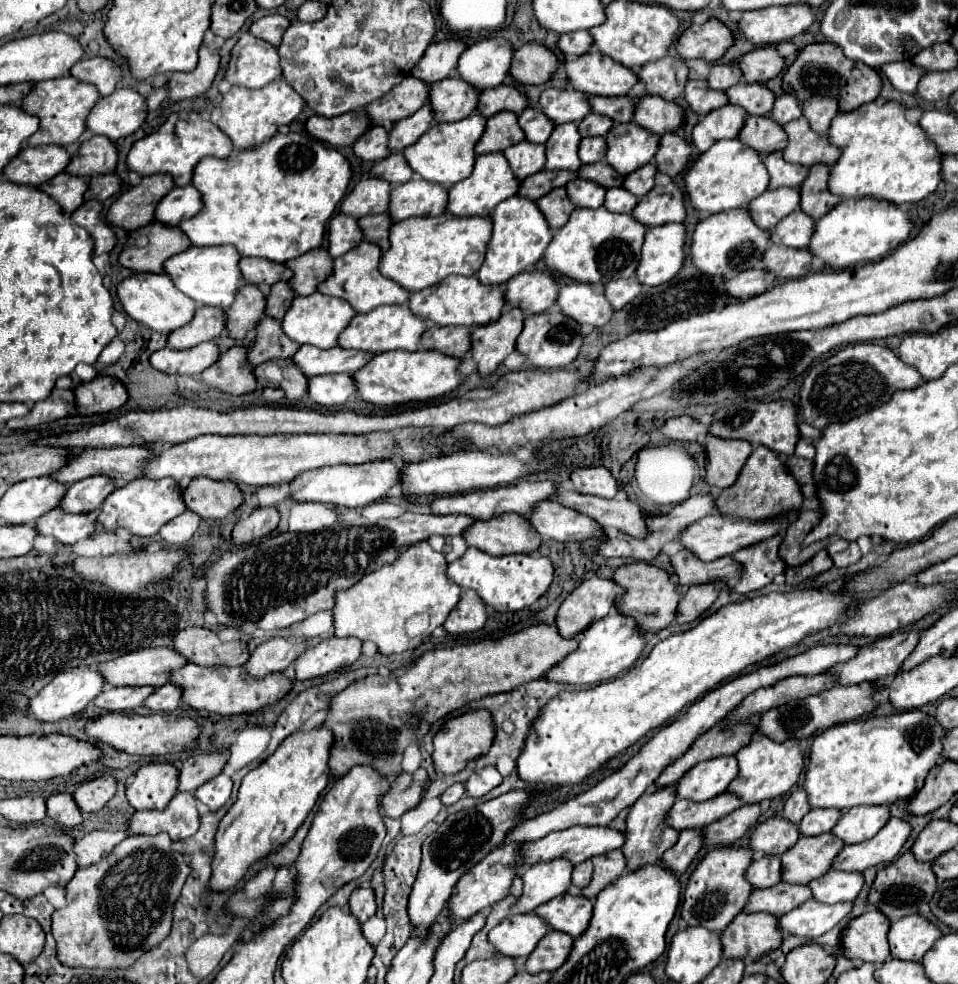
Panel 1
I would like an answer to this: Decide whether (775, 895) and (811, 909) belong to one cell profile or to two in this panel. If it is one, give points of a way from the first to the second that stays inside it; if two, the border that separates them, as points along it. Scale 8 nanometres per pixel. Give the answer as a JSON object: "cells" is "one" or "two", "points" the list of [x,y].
{"cells":"two","points":[[779,917],[795,910],[800,904],[813,897]]}

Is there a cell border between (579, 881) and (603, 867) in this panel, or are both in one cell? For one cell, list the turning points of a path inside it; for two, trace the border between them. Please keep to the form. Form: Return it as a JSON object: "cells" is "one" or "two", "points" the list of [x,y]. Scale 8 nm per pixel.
{"cells":"two","points":[[581,892],[584,888],[587,888],[590,885],[590,882],[592,881],[593,862],[591,861],[591,859]]}

